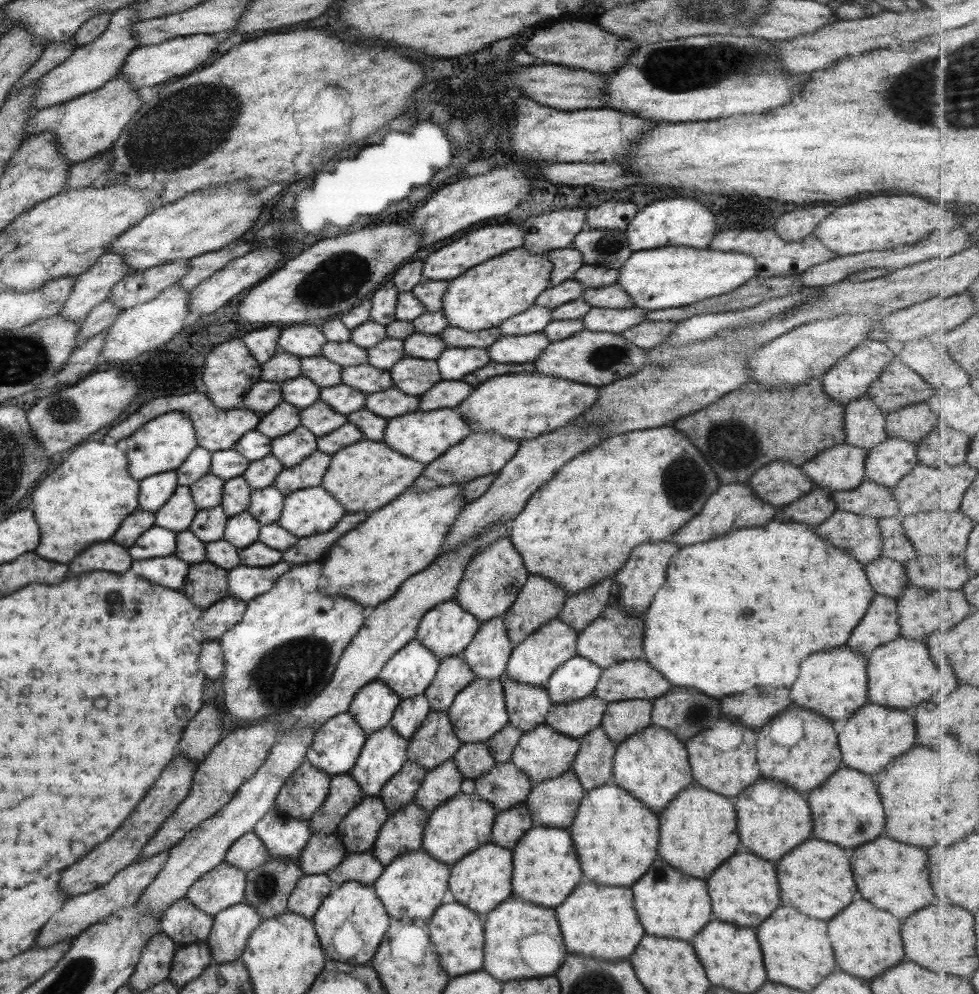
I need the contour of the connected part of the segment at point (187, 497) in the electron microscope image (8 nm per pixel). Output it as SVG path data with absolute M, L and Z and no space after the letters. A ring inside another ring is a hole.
M177 485L167 502L154 512L154 525L178 533L188 528L197 510L188 486Z

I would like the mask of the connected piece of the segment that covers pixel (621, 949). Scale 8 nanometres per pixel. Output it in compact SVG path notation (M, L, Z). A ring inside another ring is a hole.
M593 882L579 884L557 908L555 918L567 952L585 954L601 960L627 958L643 936L631 902L631 890L619 886L599 886ZM609 936L609 940L607 940Z

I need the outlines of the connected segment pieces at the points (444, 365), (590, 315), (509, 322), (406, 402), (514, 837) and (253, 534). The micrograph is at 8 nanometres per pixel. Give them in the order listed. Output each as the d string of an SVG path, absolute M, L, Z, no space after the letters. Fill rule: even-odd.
M447 347L434 362L441 380L461 380L461 376L485 366L489 362L489 356L479 348Z
M591 307L581 317L581 322L583 322L583 330L620 334L620 332L643 322L645 313L647 313L647 310L635 307L621 310Z
M535 304L519 314L499 323L499 333L502 336L521 336L542 332L547 323L551 321L551 308L541 308Z
M391 387L382 391L367 394L363 409L369 410L381 418L395 418L407 412L415 412L419 406L420 396L411 396Z
M519 803L507 810L498 811L490 834L490 842L509 850L532 827L530 814L525 804Z
M240 512L227 519L222 539L239 550L257 541L259 527L261 524L249 512Z

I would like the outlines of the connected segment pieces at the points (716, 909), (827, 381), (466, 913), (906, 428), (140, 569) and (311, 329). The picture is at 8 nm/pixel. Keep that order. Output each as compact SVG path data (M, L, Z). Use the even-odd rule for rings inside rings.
M735 854L729 860L725 860L707 878L707 894L711 898L713 916L721 922L737 926L759 926L759 922L763 922L779 906L779 888L773 866L767 860L757 858L753 854Z
M865 339L847 355L843 355L835 364L819 377L823 391L833 401L845 406L849 401L857 397L865 396L867 388L875 378L883 372L883 369L893 359L894 355L883 341Z
M458 902L440 904L427 920L428 940L439 957L441 969L449 978L482 970L483 922L477 914Z
M914 403L904 406L893 413L884 415L887 438L900 438L916 443L938 426L938 416L933 416L927 403Z
M170 555L162 558L139 560L139 562L135 560L130 569L150 584L180 590L188 574L188 566L174 555Z
M306 323L295 324L281 328L277 347L278 351L287 352L301 360L319 356L325 341L327 338L323 336L321 328Z

